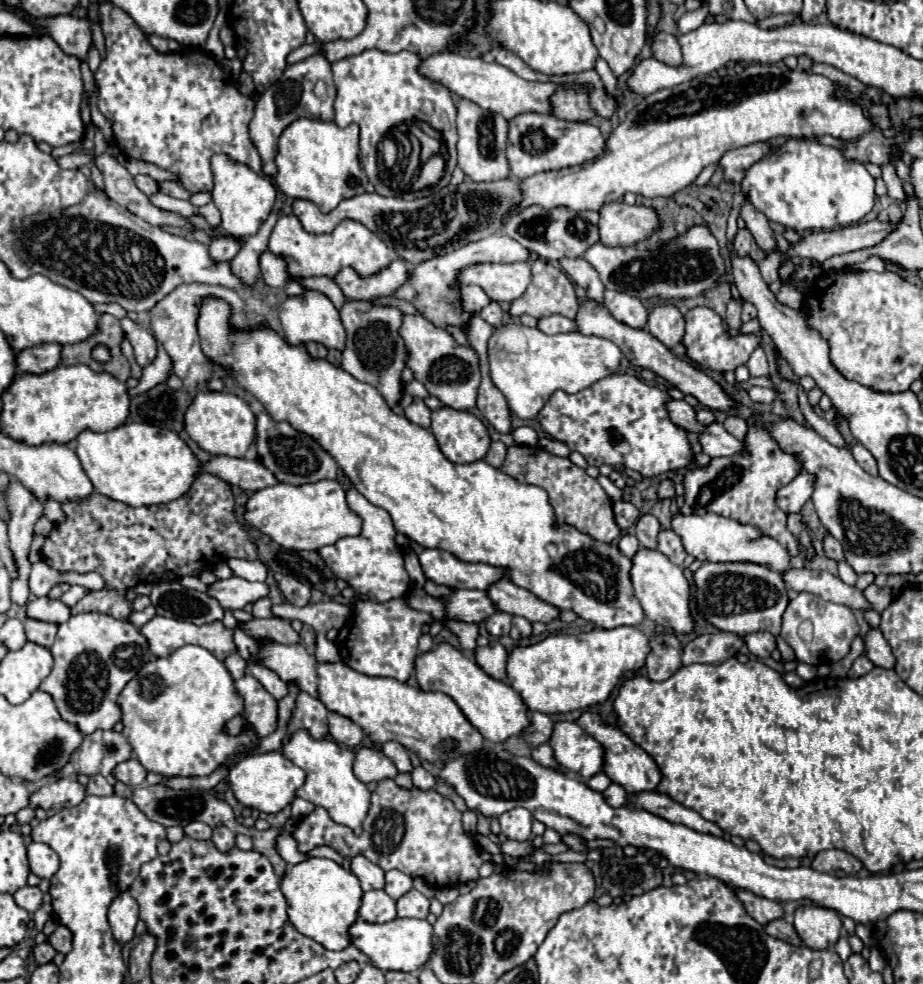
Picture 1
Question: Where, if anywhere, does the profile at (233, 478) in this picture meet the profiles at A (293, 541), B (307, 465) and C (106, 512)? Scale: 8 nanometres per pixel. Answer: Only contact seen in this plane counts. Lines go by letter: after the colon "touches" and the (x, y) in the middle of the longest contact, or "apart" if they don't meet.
A: touches (263, 487)
B: touches (267, 468)
C: touches (217, 476)

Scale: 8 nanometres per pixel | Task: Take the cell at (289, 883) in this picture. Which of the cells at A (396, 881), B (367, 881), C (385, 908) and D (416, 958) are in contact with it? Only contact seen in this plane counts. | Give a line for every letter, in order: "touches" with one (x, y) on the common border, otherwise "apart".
A: apart
B: touches (358, 880)
C: touches (359, 904)
D: touches (347, 930)

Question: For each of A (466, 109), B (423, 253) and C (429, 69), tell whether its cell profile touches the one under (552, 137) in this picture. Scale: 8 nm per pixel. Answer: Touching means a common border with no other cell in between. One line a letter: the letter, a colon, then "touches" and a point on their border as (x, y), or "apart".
A: touches (506, 146)
B: touches (515, 177)
C: touches (529, 112)

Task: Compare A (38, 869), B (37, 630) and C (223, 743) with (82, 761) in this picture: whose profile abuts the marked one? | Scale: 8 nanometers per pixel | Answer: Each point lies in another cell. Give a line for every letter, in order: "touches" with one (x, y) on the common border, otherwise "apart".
A: apart
B: apart
C: touches (128, 742)

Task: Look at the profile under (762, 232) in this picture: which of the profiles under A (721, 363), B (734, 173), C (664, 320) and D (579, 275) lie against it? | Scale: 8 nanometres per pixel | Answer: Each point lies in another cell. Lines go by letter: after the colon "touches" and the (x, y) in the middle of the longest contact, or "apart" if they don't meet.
A: apart
B: apart
C: apart
D: apart

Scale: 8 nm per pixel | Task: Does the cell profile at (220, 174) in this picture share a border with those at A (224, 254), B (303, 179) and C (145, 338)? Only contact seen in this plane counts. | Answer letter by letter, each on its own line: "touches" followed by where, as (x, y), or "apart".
A: touches (232, 235)
B: touches (275, 185)
C: apart

